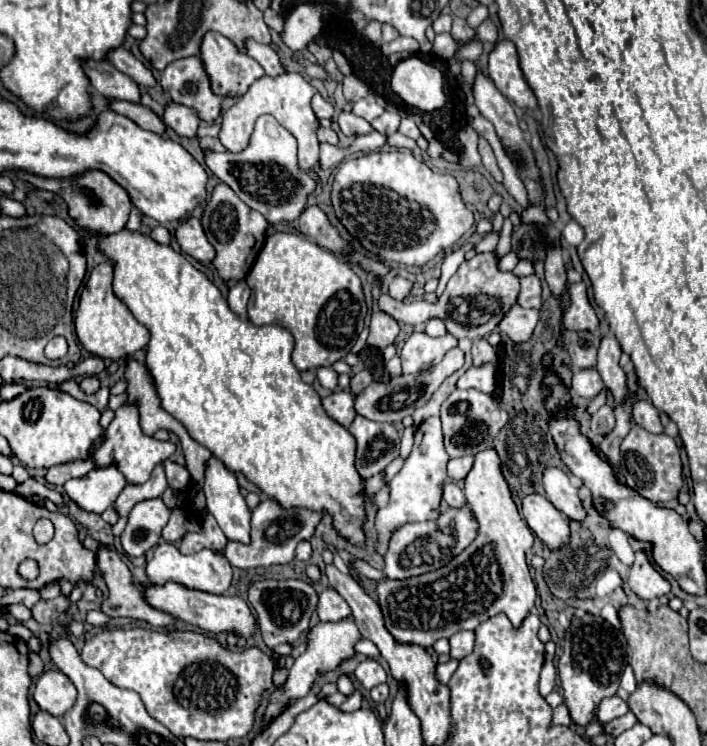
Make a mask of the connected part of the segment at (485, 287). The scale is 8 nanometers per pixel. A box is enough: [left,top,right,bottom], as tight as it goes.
[378,251,520,341]

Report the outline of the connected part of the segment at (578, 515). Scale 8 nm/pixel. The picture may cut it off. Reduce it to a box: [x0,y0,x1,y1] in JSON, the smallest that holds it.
[542,467,584,519]

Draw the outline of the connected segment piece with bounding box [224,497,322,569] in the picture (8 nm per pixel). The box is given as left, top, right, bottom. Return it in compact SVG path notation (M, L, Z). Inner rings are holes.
M264 499L252 511L252 543L230 543L224 549L226 559L238 569L252 569L252 567L268 567L278 563L290 563L294 559L294 549L300 541L308 541L314 535L316 525L322 521L322 511L310 511L300 507L284 509L274 499Z

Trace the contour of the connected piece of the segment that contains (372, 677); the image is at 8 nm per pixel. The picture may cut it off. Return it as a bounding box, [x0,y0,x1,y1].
[356,659,386,689]

